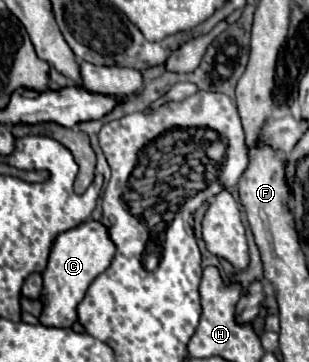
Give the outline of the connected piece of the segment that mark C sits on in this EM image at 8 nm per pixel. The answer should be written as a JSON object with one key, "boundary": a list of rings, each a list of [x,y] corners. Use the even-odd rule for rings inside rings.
{"boundary":[[[90,220],[86,224],[80,224],[78,228],[72,228],[70,232],[62,232],[62,236],[54,240],[48,266],[42,274],[44,288],[40,296],[40,302],[42,302],[40,322],[46,326],[54,326],[54,328],[70,328],[78,320],[76,306],[84,298],[90,282],[110,266],[114,252],[116,248],[110,242],[108,232],[100,222]]]}

